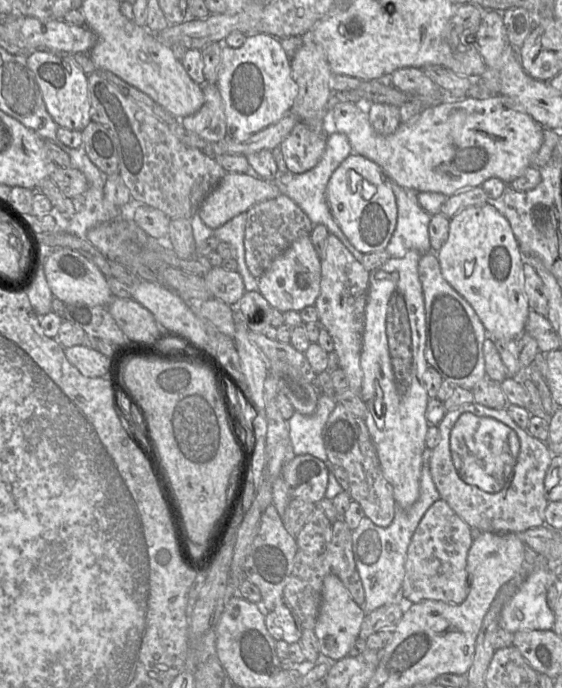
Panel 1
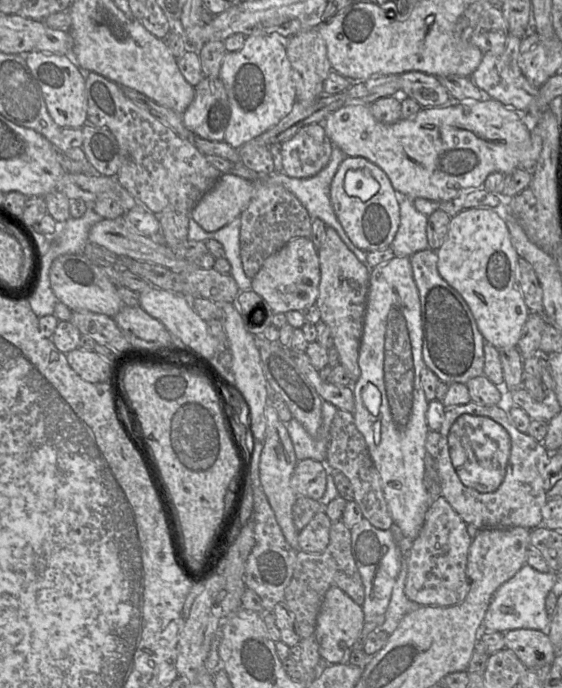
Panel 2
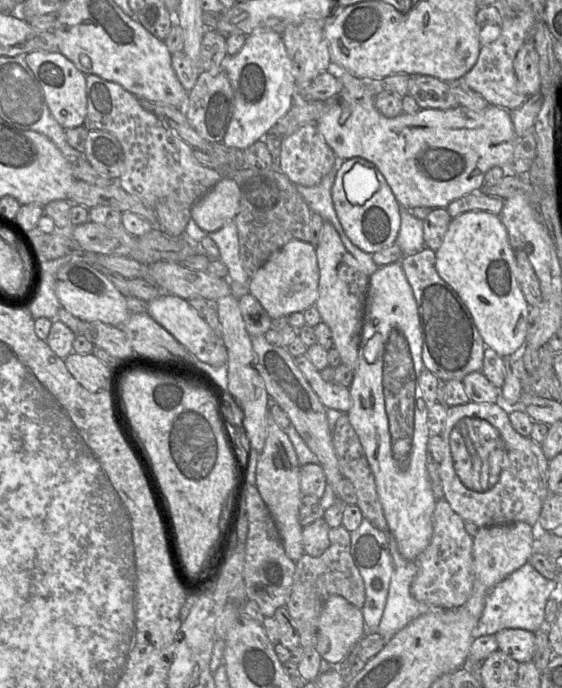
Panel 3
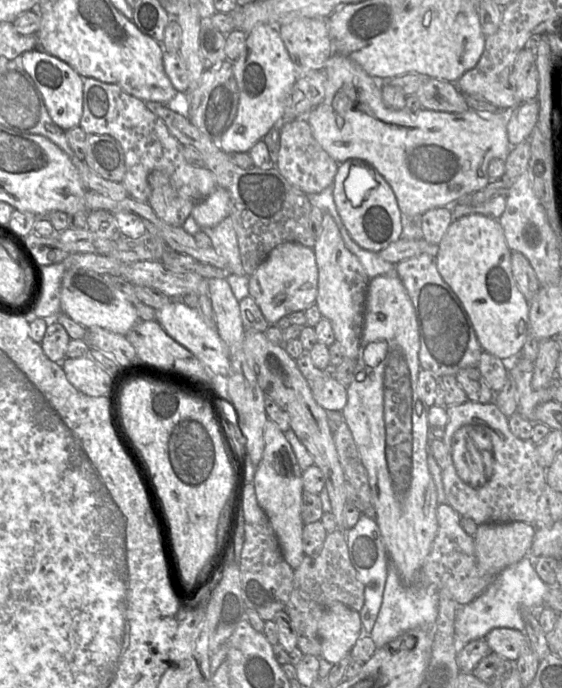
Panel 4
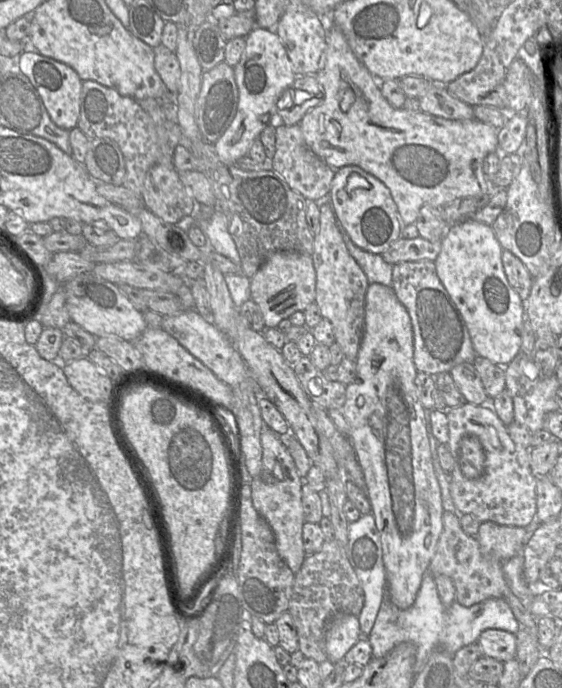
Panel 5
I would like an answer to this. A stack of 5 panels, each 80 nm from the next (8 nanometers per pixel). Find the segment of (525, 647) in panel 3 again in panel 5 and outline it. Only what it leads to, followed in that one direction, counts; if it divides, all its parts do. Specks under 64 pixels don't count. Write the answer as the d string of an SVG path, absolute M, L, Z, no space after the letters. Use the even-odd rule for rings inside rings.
M487 629L480 634L477 643L482 656L491 657L500 662L515 658L516 636L510 632Z

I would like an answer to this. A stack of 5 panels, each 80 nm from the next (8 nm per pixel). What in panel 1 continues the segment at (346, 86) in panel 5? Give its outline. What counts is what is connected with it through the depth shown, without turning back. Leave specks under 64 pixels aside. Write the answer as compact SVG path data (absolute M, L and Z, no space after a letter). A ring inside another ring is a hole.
M502 95L465 97L423 107L413 121L401 123L390 135L376 133L368 113L351 102L337 104L333 117L336 132L348 137L352 153L378 164L392 183L447 197L480 187L493 177L510 184L532 166L532 159L543 143L544 128L516 101Z

